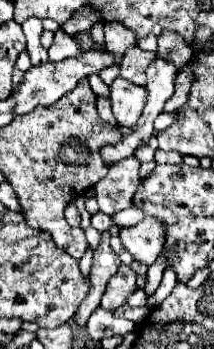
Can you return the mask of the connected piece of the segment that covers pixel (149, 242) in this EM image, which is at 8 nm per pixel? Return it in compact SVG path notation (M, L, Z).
M143 219L135 227L121 229L119 239L135 261L149 267L163 249L163 227L159 221Z

